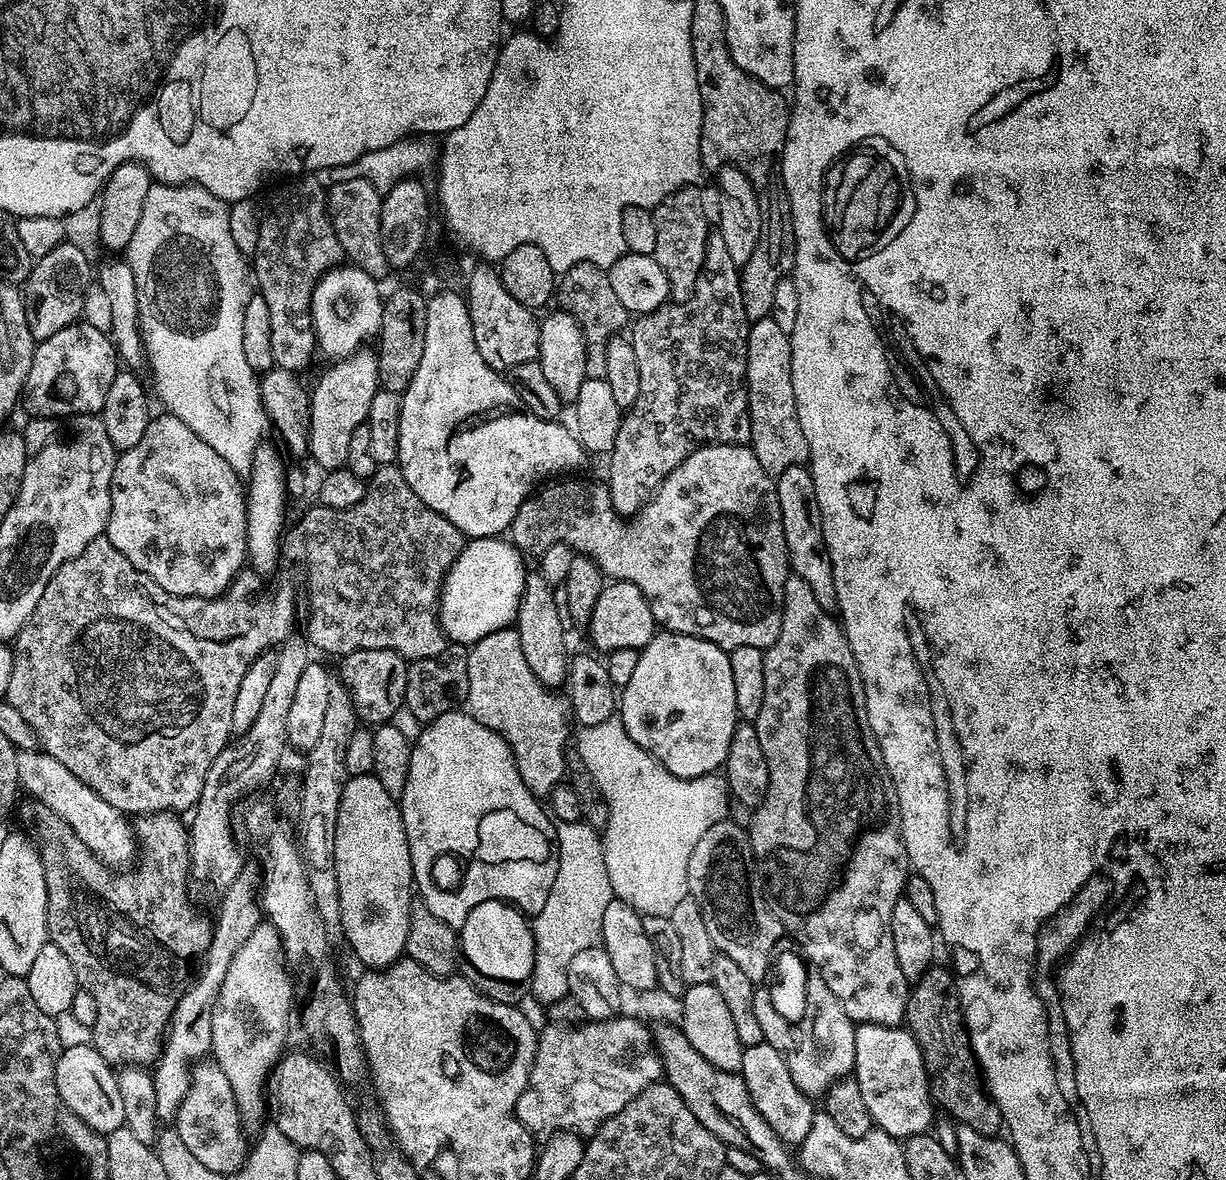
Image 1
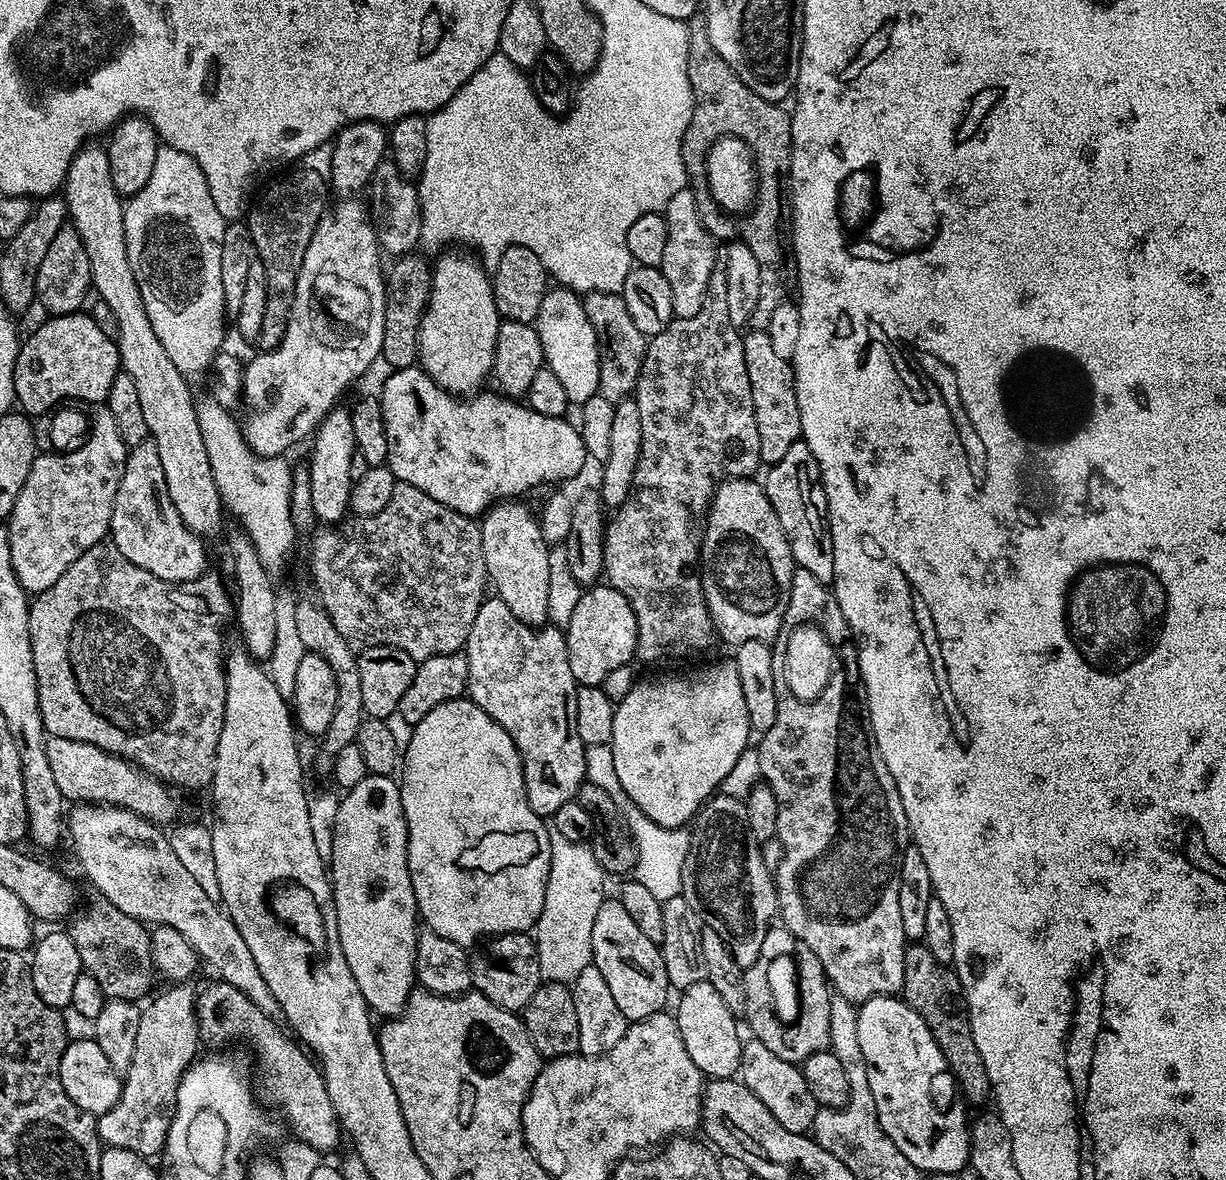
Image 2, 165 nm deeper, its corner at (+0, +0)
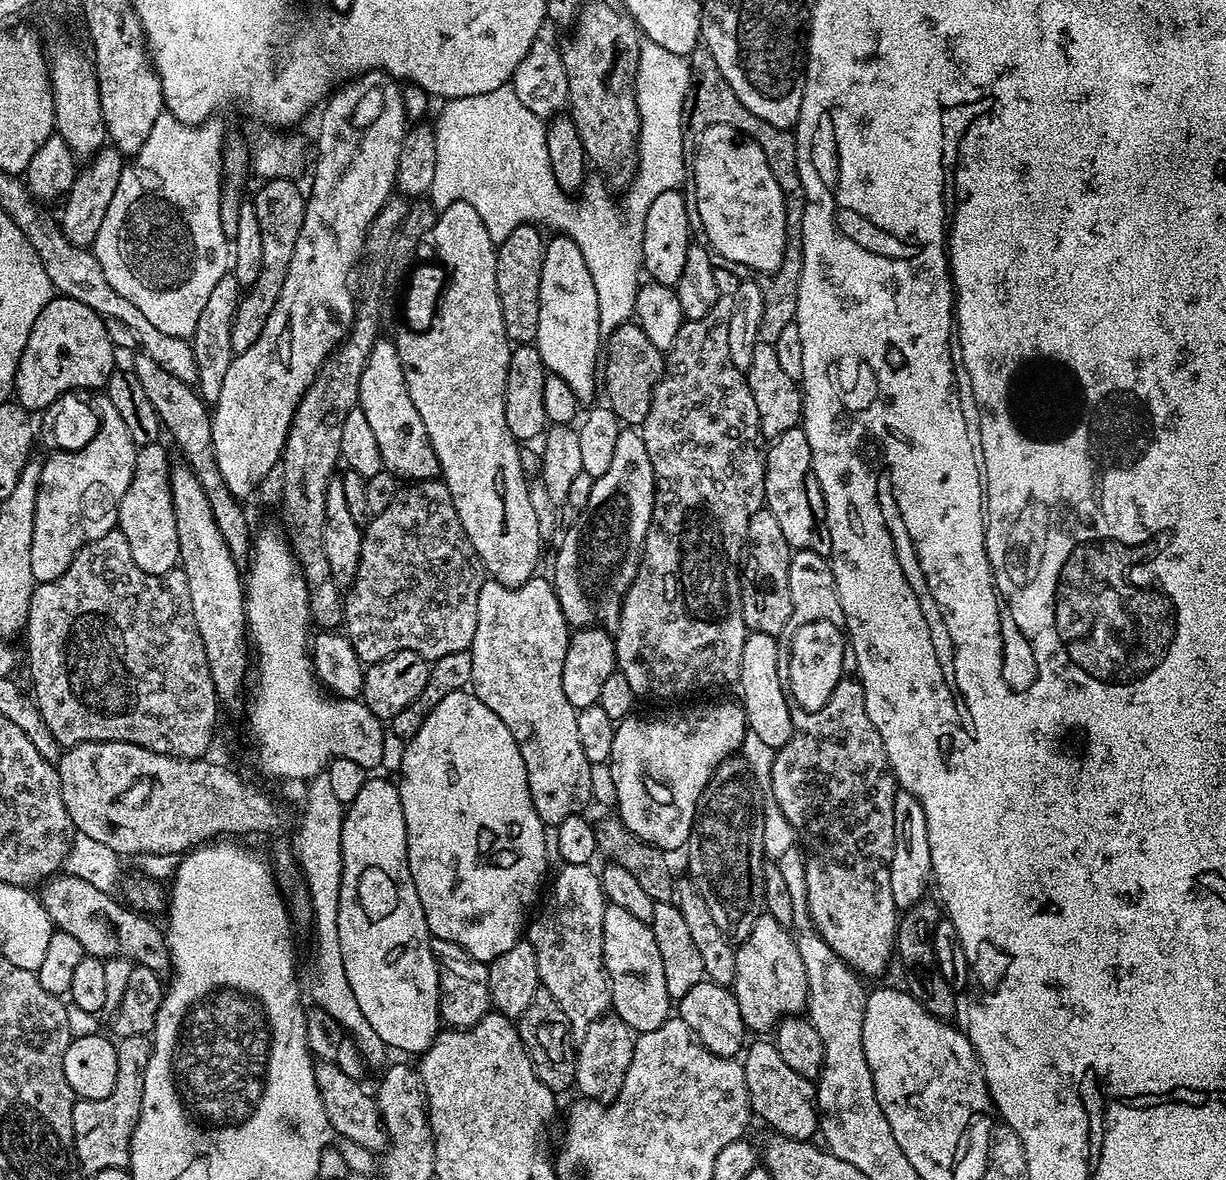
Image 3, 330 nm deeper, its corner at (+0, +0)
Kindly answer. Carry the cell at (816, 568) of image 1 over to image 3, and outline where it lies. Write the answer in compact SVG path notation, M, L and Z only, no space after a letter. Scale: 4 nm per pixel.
M803 427L786 430L786 434L778 434L778 438L767 445L764 457L764 502L768 511L774 514L774 518L778 518L778 527L782 529L789 548L814 550L814 554L831 557L832 543L828 524L824 521L824 499L818 486L818 478L812 472L810 442L806 442Z

